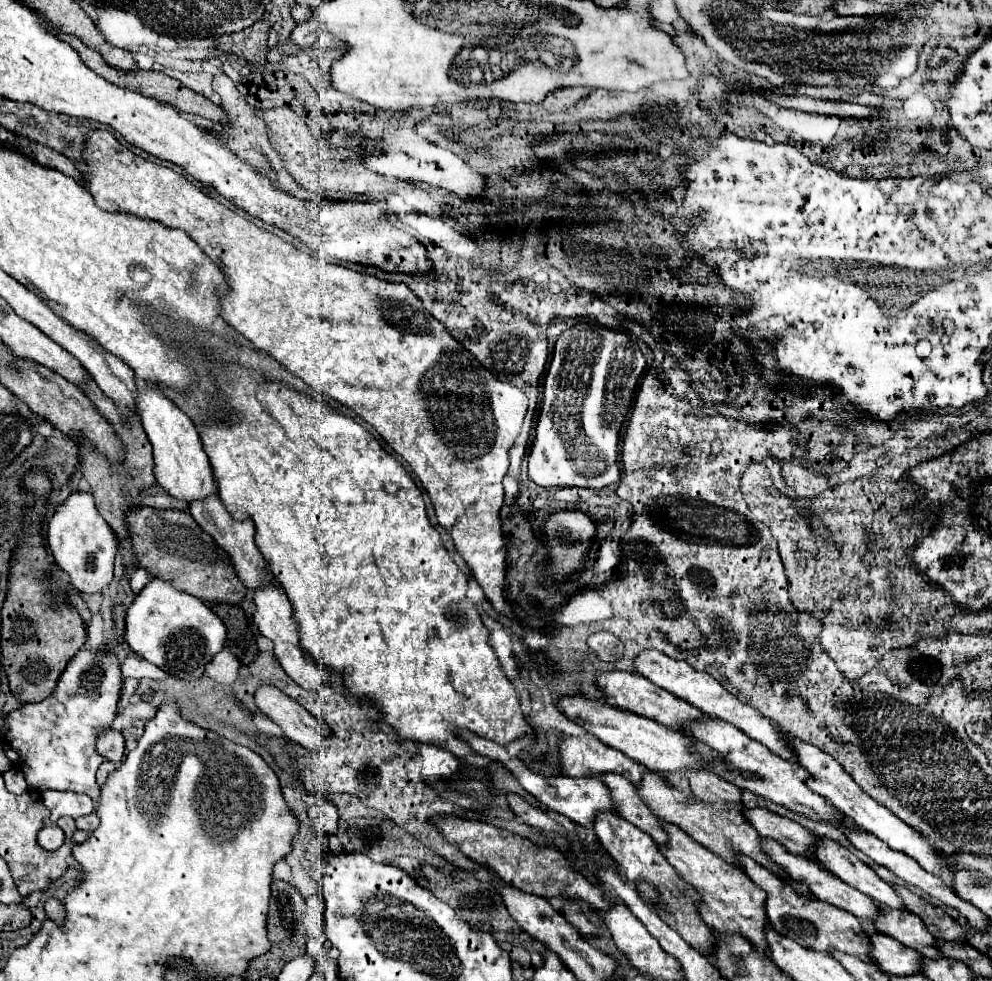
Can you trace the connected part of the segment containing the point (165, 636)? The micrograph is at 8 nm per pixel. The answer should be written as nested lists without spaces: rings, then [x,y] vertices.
[[[153,577],[127,611],[125,641],[135,653],[169,675],[193,681],[205,673],[205,665],[223,649],[225,625],[205,601],[179,591],[171,579]]]

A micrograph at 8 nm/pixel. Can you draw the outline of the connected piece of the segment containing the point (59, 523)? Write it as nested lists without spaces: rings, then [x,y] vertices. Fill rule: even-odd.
[[[75,491],[55,509],[49,519],[47,541],[55,563],[71,577],[71,585],[81,593],[101,593],[111,583],[117,541],[113,541],[111,527],[99,515],[91,491]]]

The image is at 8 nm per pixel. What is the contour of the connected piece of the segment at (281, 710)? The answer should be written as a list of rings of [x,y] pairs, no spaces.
[[[261,685],[255,691],[257,707],[283,729],[283,735],[307,749],[317,751],[329,737],[329,727],[319,723],[297,701],[285,695],[275,685]]]

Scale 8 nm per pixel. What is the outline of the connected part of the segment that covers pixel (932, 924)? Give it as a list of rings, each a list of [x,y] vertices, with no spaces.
[[[895,885],[897,895],[903,899],[905,907],[919,915],[925,921],[925,927],[929,931],[933,931],[933,935],[937,935],[937,939],[943,941],[955,941],[955,943],[967,943],[967,929],[963,925],[959,925],[957,921],[953,921],[939,905],[931,903],[929,899],[923,899],[921,895],[909,891],[907,887],[899,887]]]

